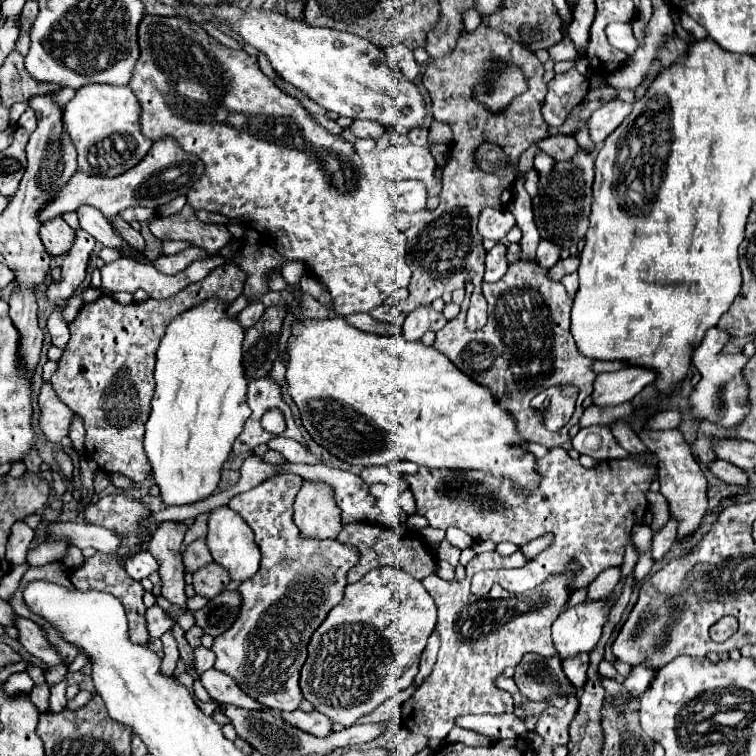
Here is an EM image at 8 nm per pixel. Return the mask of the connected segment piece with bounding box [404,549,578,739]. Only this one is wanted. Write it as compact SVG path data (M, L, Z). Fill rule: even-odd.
M520 549L516 551L516 555L510 555L510 559L504 559L496 553L482 553L476 555L468 567L466 567L466 579L464 581L444 581L440 579L436 573L428 575L422 585L428 589L428 593L434 597L436 605L438 605L438 623L436 623L436 633L440 637L440 651L438 651L438 661L430 673L430 677L424 679L424 683L416 689L416 693L404 703L404 709L410 711L410 717L406 721L406 727L412 733L420 733L428 739L446 739L446 735L450 733L450 729L454 727L458 717L464 715L502 715L502 713L512 713L514 711L514 701L512 695L504 689L496 687L496 679L504 673L506 667L512 667L516 663L520 663L524 653L538 653L542 657L552 657L556 655L556 647L552 643L552 623L556 621L556 617L566 609L568 599L570 599L570 583L578 571L578 565L572 563L572 567L568 567L562 575L552 575L550 579L546 579L544 583L544 591L534 591L534 597L522 597L522 601L500 601L500 599L480 599L476 595L470 593L470 579L476 571L480 569L488 569L488 567L506 567L508 561L512 561L512 557L520 557L518 553L522 553Z

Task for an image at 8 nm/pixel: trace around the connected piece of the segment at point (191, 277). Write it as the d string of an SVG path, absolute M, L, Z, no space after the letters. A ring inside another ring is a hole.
M124 257L104 265L100 269L102 273L102 291L110 291L110 293L118 293L118 291L128 291L128 293L134 293L136 289L144 289L152 299L168 299L168 297L174 297L176 293L180 293L184 287L188 287L190 283L196 283L196 281L202 281L214 267L218 265L224 265L228 263L224 257L208 257L204 261L194 261L190 263L184 271L176 273L176 275L164 275L154 269L154 265L142 265L142 263L134 263L134 261L128 261Z

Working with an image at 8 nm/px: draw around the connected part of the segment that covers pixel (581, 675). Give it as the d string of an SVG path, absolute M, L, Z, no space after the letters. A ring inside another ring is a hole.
M580 653L576 657L568 657L564 659L562 667L564 667L564 673L566 677L572 681L572 685L576 685L578 689L584 685L584 679L586 679L586 669L588 669L588 655L586 653Z

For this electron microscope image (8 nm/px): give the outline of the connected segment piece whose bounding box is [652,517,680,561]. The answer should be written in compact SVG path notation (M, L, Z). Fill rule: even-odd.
M670 517L658 531L654 531L654 537L652 537L654 561L658 561L672 547L672 543L676 541L676 535L678 535L678 525L680 525L680 519Z

